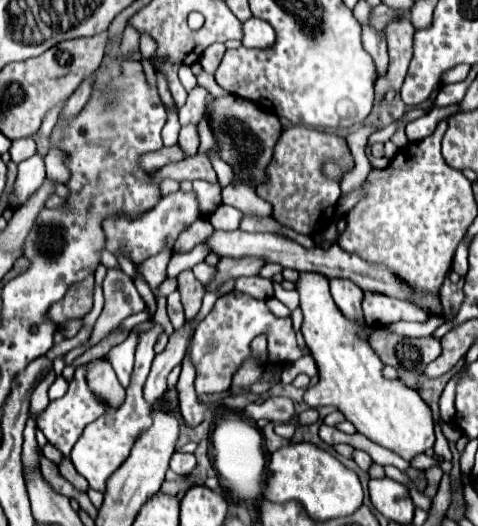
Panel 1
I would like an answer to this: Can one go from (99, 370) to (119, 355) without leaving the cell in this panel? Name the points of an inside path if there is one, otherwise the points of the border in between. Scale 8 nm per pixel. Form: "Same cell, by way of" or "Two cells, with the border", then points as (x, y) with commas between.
Two cells, with the border (107, 358), (120, 384), (125, 387)

